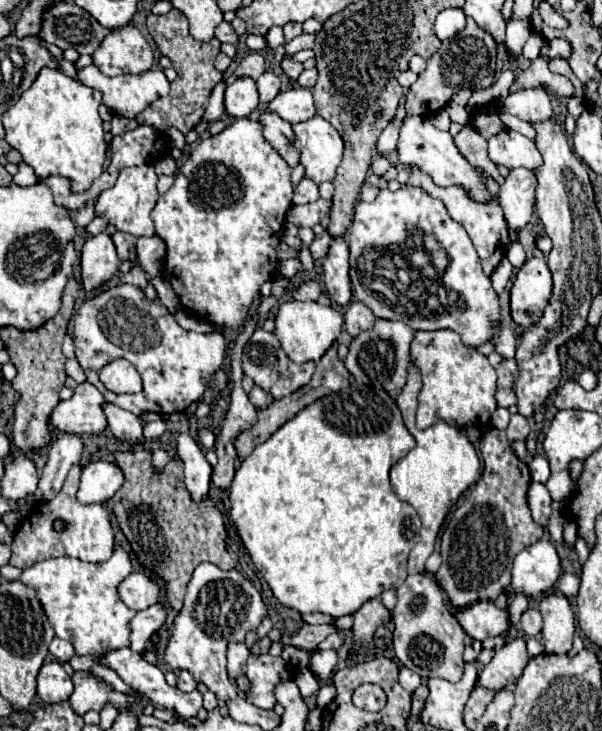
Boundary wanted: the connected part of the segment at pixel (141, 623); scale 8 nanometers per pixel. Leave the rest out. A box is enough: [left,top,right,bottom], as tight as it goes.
[130,604,166,652]

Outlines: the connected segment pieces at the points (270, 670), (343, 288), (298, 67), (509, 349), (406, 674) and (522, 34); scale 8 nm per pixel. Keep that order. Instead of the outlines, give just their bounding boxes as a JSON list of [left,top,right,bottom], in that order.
[[246,656,292,708],[324,238,352,306],[282,56,304,80],[496,324,516,358],[398,668,422,692],[504,20,532,58]]

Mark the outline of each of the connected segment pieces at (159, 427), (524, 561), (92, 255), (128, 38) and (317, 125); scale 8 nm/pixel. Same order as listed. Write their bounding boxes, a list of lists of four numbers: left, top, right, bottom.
[[144,420,166,440],[510,538,560,598],[82,232,120,290],[92,24,154,76],[294,116,344,184]]

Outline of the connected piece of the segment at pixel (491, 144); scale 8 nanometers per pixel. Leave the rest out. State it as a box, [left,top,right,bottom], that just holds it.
[488,132,542,172]

